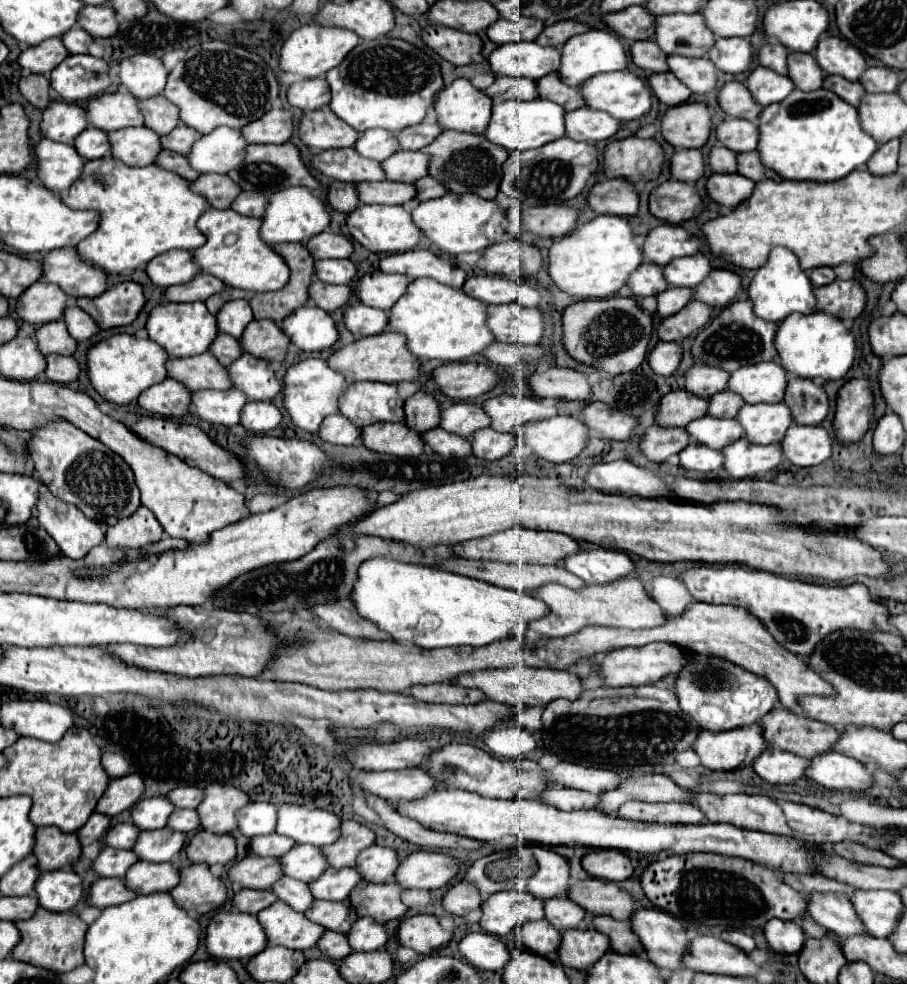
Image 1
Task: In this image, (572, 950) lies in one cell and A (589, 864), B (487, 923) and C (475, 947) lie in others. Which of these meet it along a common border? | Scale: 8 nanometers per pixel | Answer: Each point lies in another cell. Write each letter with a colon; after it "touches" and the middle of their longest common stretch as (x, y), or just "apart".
A: apart
B: apart
C: apart

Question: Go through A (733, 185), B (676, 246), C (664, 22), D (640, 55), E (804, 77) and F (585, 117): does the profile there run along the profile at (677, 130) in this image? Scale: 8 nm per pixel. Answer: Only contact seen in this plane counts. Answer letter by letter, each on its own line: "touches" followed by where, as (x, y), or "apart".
A: apart
B: apart
C: apart
D: apart
E: apart
F: apart

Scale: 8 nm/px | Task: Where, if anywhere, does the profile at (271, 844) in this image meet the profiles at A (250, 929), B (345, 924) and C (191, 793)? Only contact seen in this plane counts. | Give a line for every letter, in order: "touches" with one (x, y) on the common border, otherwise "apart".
A: apart
B: apart
C: apart

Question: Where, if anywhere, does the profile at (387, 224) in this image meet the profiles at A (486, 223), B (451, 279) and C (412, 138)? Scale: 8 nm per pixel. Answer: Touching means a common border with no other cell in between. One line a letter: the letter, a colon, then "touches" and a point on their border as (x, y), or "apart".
A: touches (415, 224)
B: touches (404, 251)
C: apart

